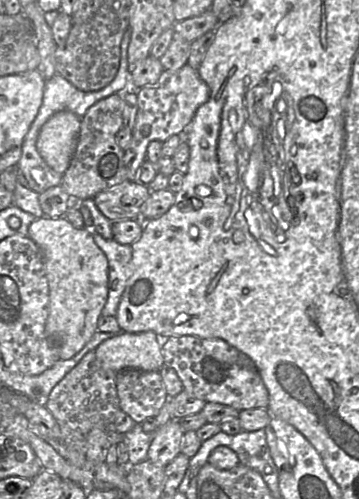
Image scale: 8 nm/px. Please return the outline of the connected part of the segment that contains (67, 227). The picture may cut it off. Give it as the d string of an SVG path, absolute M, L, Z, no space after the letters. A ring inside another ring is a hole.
M65 217L36 218L28 236L40 248L49 289L46 333L60 345L60 360L79 353L98 331L98 320L108 298L108 260L96 245L90 229L77 229Z

